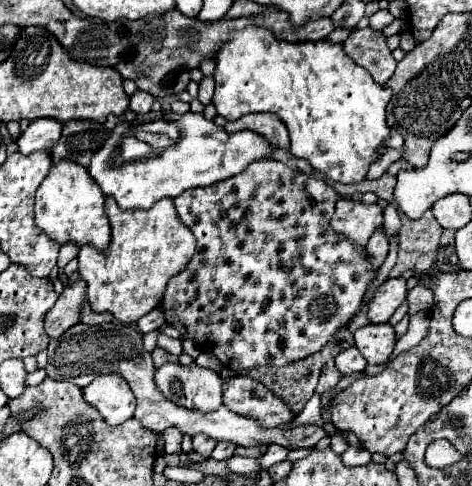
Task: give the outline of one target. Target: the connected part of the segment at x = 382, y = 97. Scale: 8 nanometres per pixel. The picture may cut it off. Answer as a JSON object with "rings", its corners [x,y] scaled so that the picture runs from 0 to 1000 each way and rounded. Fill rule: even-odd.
{"rings":[[[523,56],[519,64],[494,64],[494,80],[477,88],[477,101],[468,101],[456,126],[451,216],[460,233],[481,249],[511,245],[528,233],[583,233],[612,265],[617,315],[655,331],[663,352],[684,356],[693,368],[761,377],[773,368],[782,340],[816,315],[816,290],[824,286],[816,220],[828,204],[828,187],[794,171],[769,138],[748,130],[748,121],[722,105],[722,93],[701,93],[689,80],[672,88],[587,88],[570,64]]]}

